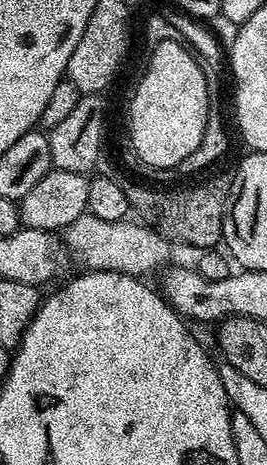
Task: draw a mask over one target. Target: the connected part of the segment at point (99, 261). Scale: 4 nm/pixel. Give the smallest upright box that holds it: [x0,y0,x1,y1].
[63,213,170,277]

